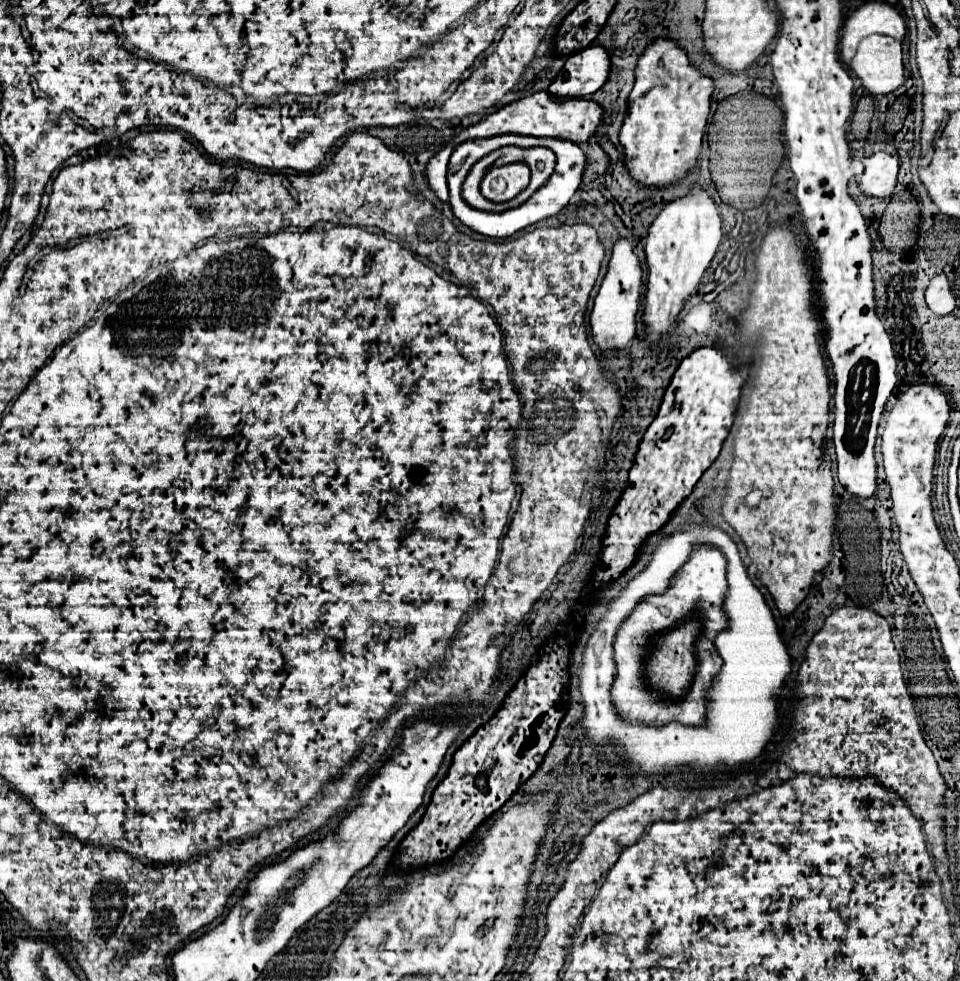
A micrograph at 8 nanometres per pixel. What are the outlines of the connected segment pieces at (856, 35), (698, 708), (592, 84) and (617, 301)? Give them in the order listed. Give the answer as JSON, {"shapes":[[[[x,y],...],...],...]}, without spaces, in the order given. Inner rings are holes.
{"shapes":[[[[883,2],[863,4],[847,18],[841,30],[841,44],[839,44],[841,60],[849,64],[857,52],[859,42],[871,34],[883,34],[903,40],[907,34],[907,26],[903,16],[889,4]]],[[[695,546],[689,562],[675,574],[671,588],[663,596],[647,596],[637,604],[633,614],[621,624],[615,640],[615,664],[617,678],[611,688],[613,704],[623,718],[645,724],[665,724],[665,722],[683,722],[689,726],[699,726],[705,722],[705,692],[711,686],[711,680],[721,668],[721,658],[713,646],[715,636],[727,626],[727,616],[723,614],[723,598],[727,592],[725,578],[725,556],[711,546]],[[693,610],[701,610],[701,638],[697,638],[697,670],[689,686],[689,692],[681,698],[667,698],[661,692],[649,688],[645,678],[645,660],[649,656],[655,638],[665,630],[673,630],[677,622],[685,622]]],[[[589,46],[567,58],[563,70],[547,88],[555,98],[583,98],[597,92],[609,76],[609,54],[601,46]]],[[[619,238],[613,246],[613,256],[591,312],[591,334],[601,352],[625,350],[627,342],[635,336],[641,288],[643,288],[643,270],[639,266],[639,258],[633,254],[631,242],[627,238]]]]}

